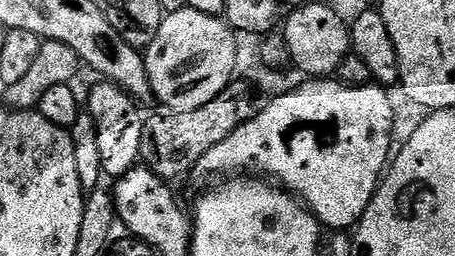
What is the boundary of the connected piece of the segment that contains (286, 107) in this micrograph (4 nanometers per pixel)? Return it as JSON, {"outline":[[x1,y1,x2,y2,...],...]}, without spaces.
{"outline":[[331,77,312,78,304,80,301,86,278,95,273,102,259,110,230,133,226,140,206,152,201,157,199,169,209,170,212,174,225,170,228,173,225,175,228,176,236,176,241,172,252,176,267,176,283,189,303,199,320,221,321,227,328,229,329,226,332,230,340,230,336,232,351,231,376,195,380,179,386,173,394,150,392,129,395,120,387,89,379,84,346,86]]}

